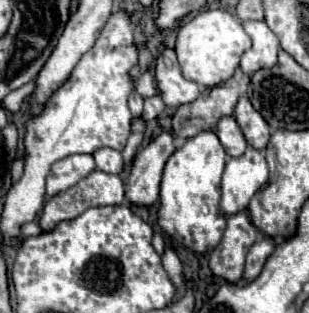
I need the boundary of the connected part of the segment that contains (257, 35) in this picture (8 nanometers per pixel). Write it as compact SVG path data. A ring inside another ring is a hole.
M243 21L243 29L251 37L251 49L241 55L241 69L247 75L253 75L253 71L273 67L279 53L277 35L267 27L265 21Z

